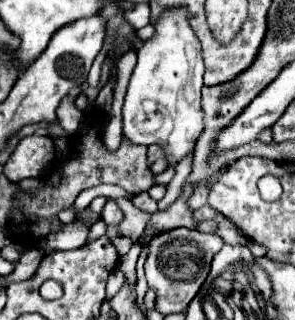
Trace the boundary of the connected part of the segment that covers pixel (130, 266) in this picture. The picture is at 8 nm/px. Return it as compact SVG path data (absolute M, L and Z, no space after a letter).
M140 241L133 244L129 252L120 258L118 264L118 269L123 272L130 282L134 282L136 279L136 263L141 252L141 245Z

